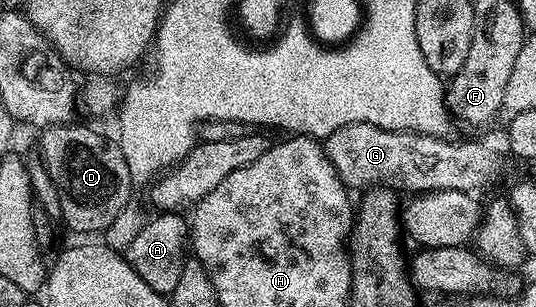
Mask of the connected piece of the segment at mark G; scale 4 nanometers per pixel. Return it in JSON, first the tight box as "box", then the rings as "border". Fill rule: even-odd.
{"box":[325,122,502,194],"border":[[[356,122],[348,126],[340,126],[328,137],[325,137],[326,156],[332,162],[336,174],[347,189],[369,189],[379,182],[397,186],[403,193],[425,194],[428,192],[469,192],[477,193],[477,188],[490,184],[502,172],[502,156],[494,148],[489,148],[482,140],[462,140],[453,144],[450,138],[429,136],[423,132],[397,132],[384,130],[380,126],[372,126],[364,122]]]}

